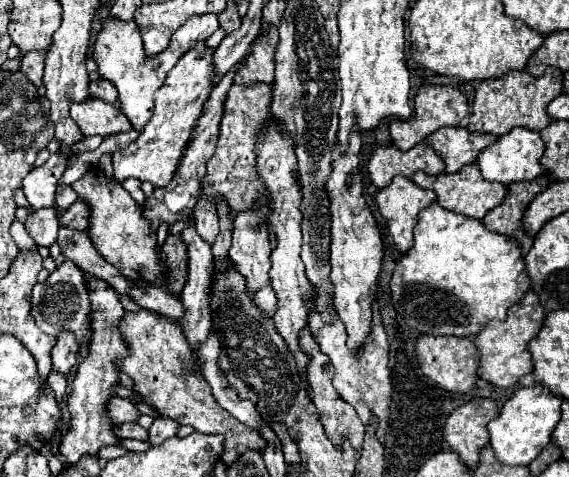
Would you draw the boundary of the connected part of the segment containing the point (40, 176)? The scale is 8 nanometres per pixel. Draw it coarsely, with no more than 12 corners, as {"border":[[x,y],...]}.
{"border":[[61,151],[23,179],[35,211],[55,205],[55,185],[67,167]]}

